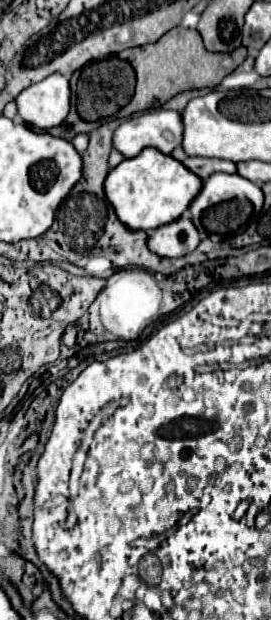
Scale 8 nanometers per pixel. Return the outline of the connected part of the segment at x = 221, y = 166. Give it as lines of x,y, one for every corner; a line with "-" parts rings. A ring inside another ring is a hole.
186,158
182,162
190,172
194,172
196,176
200,176
202,180
206,180
210,174
214,172
226,172
226,174
234,174
236,166
230,160
218,160
218,158

